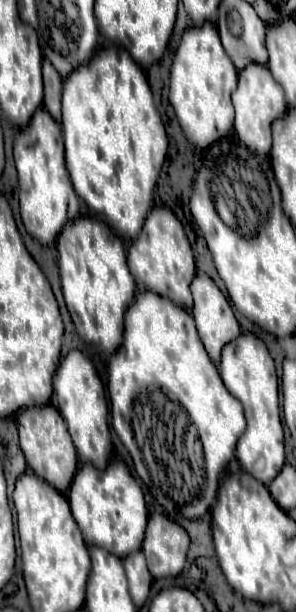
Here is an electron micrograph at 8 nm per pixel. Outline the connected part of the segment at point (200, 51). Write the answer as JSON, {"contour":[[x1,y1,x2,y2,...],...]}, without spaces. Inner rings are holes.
{"contour":[[204,23,202,27,186,29,172,63,168,97,190,147,198,151,208,149,230,133,234,121,230,93,236,89,236,83,238,73,222,43,218,43,218,31,214,31,214,25]]}

